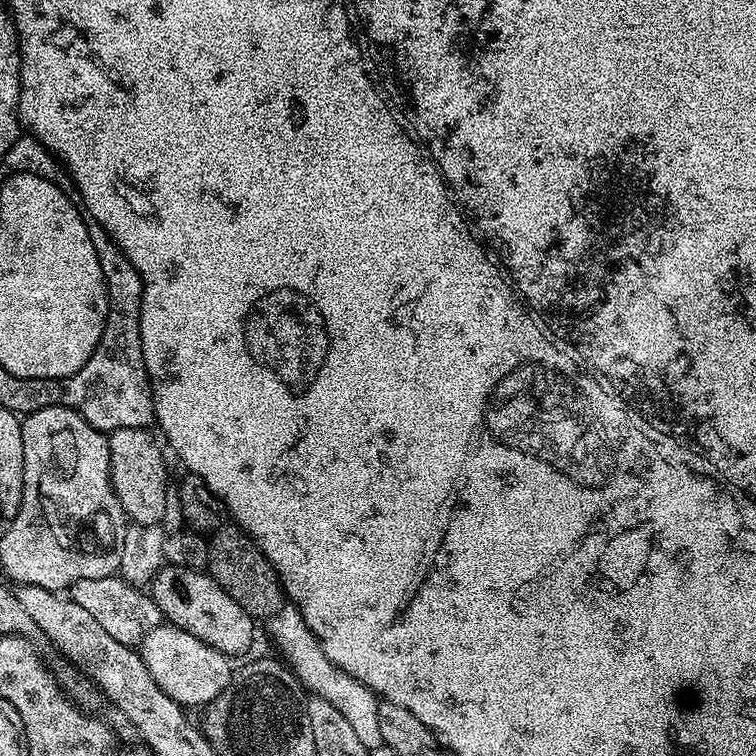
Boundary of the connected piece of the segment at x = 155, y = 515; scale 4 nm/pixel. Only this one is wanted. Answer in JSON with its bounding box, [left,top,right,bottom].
[108,428,170,524]

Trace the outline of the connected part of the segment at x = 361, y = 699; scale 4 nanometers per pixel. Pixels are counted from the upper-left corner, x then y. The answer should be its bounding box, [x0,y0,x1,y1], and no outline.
[266,602,384,750]

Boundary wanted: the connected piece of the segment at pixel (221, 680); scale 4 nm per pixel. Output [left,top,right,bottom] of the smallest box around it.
[138,622,234,706]

